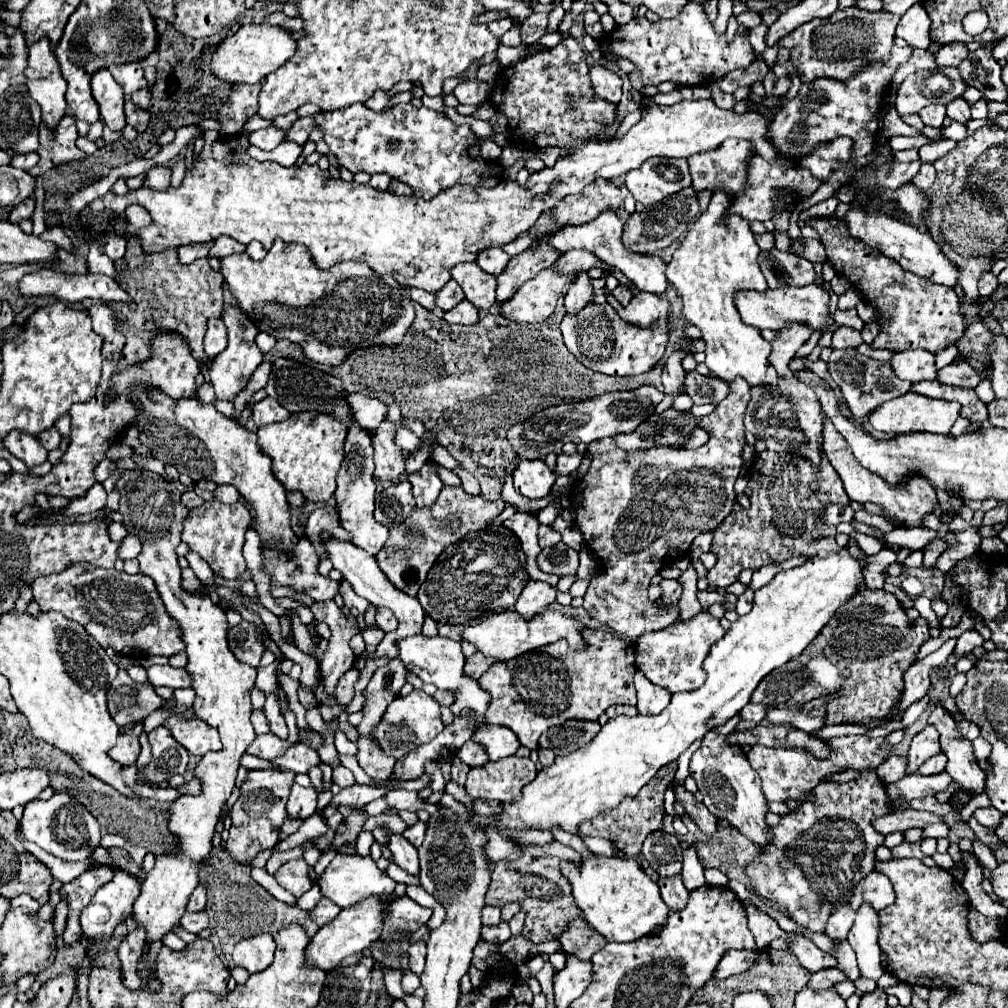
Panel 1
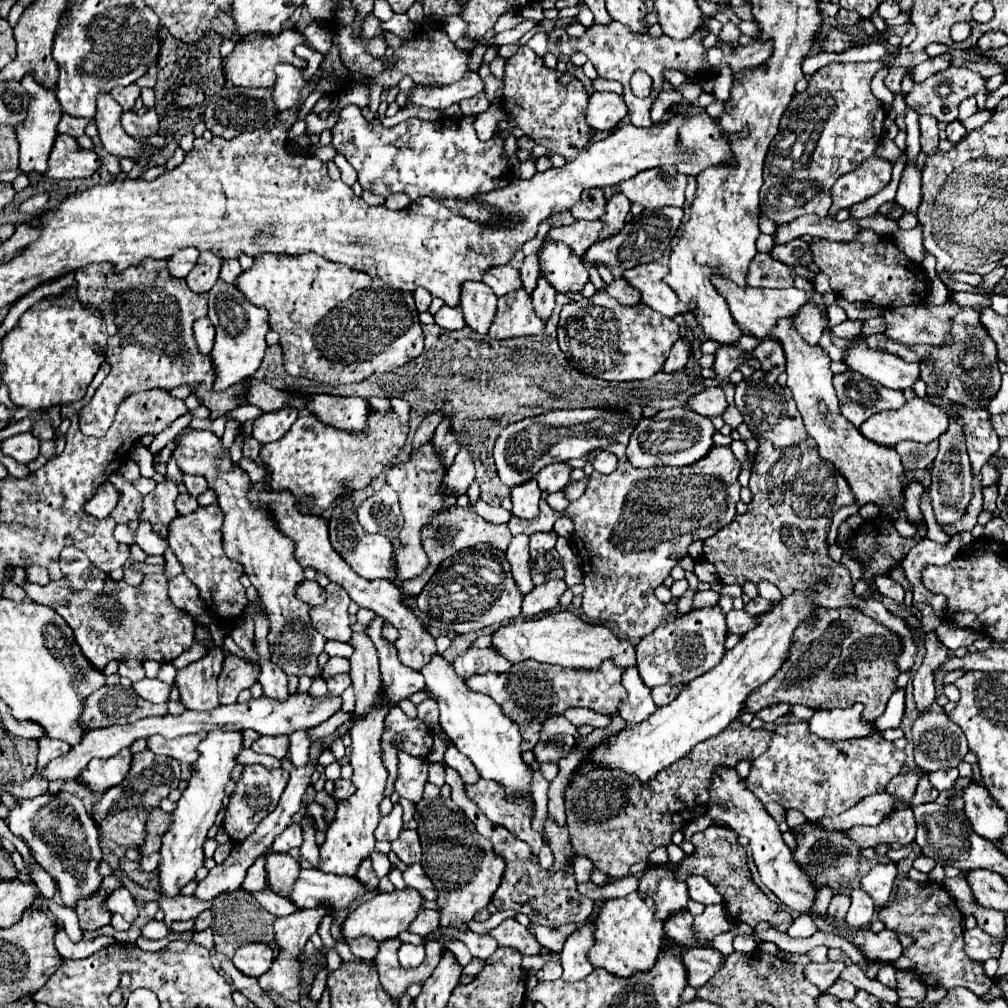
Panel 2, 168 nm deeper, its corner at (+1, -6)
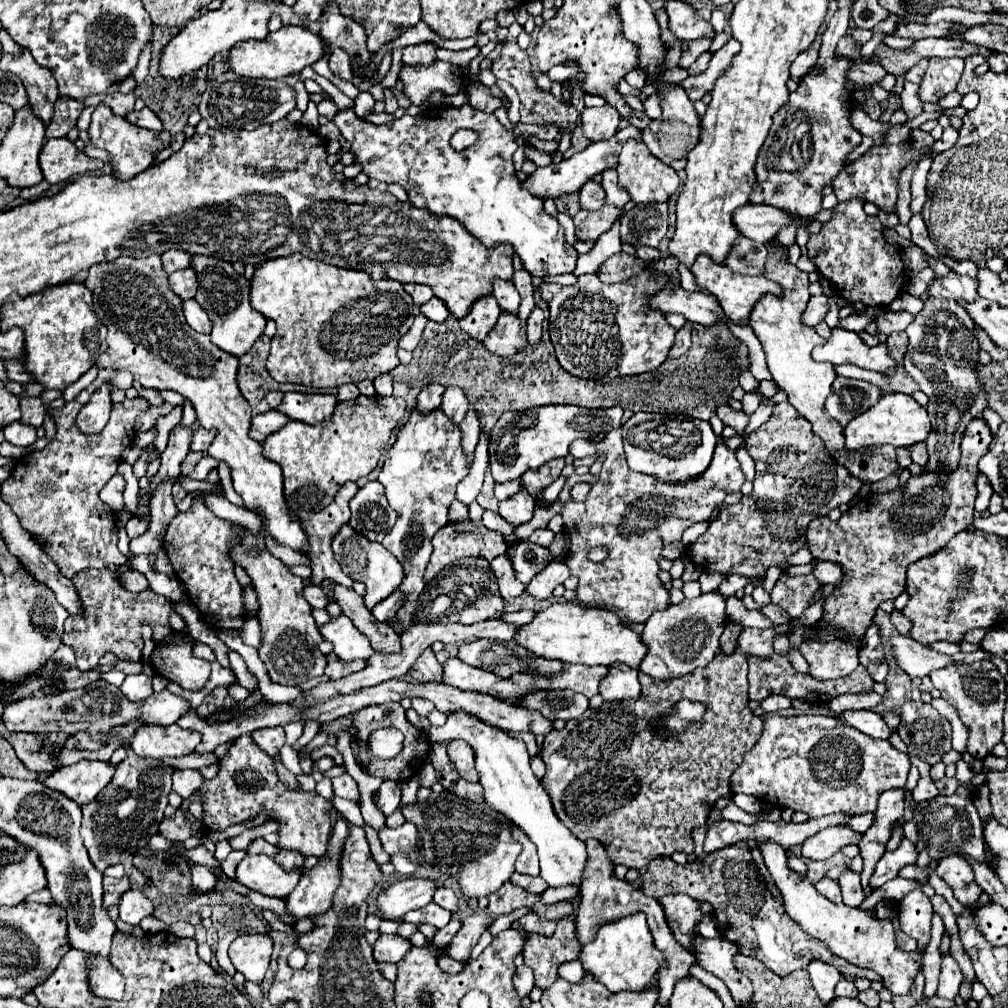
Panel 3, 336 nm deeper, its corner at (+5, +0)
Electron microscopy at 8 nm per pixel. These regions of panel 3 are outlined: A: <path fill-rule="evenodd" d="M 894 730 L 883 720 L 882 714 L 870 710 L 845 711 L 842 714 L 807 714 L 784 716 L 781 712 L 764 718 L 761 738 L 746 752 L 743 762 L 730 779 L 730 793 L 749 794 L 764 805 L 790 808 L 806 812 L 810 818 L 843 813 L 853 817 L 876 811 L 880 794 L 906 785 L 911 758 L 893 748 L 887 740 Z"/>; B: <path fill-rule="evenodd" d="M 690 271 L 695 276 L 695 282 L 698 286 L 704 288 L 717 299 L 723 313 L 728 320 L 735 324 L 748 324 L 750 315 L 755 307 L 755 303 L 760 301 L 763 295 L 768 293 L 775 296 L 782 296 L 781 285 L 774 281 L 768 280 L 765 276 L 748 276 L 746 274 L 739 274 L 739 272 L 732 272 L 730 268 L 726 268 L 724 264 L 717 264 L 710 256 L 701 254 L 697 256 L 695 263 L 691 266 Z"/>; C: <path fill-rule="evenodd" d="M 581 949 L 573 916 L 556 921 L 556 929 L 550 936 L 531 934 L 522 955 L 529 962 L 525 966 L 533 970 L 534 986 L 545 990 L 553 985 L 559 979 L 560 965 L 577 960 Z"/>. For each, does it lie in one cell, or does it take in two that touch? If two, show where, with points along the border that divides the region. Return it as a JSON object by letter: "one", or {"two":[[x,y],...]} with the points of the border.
{"A":{"two":[[837,716],[844,723],[855,727],[874,739],[886,740]]},"B":"one","C":"one"}

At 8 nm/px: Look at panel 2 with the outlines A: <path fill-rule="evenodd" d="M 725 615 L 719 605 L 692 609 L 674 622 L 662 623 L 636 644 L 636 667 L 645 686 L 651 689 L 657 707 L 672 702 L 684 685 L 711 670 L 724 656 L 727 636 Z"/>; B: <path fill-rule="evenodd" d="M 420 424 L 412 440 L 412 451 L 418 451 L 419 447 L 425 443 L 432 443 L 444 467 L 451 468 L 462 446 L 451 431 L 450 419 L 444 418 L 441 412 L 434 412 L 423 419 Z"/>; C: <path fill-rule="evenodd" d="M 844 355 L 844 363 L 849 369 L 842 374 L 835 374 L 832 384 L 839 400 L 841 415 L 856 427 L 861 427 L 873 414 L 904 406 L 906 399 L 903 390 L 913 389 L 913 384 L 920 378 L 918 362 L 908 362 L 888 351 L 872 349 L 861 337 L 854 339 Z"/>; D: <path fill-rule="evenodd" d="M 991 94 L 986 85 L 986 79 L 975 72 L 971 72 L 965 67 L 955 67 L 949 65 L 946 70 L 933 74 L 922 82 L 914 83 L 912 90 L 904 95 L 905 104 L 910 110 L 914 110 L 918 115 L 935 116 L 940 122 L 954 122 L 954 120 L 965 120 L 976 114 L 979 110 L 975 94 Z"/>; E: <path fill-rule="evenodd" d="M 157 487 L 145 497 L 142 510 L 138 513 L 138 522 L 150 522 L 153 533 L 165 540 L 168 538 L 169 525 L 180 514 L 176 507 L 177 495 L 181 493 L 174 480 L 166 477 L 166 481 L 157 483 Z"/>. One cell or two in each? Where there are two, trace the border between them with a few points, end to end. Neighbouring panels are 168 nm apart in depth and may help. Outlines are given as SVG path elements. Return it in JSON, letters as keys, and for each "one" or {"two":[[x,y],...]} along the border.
{"A":{"two":[[683,685],[660,684],[651,689]]},"B":{"two":[[444,418],[433,431],[430,442]]},"C":{"two":[[849,369],[856,370],[881,385],[902,391]]},"D":{"two":[[973,97],[966,98],[958,106],[958,118]]},"E":"one"}

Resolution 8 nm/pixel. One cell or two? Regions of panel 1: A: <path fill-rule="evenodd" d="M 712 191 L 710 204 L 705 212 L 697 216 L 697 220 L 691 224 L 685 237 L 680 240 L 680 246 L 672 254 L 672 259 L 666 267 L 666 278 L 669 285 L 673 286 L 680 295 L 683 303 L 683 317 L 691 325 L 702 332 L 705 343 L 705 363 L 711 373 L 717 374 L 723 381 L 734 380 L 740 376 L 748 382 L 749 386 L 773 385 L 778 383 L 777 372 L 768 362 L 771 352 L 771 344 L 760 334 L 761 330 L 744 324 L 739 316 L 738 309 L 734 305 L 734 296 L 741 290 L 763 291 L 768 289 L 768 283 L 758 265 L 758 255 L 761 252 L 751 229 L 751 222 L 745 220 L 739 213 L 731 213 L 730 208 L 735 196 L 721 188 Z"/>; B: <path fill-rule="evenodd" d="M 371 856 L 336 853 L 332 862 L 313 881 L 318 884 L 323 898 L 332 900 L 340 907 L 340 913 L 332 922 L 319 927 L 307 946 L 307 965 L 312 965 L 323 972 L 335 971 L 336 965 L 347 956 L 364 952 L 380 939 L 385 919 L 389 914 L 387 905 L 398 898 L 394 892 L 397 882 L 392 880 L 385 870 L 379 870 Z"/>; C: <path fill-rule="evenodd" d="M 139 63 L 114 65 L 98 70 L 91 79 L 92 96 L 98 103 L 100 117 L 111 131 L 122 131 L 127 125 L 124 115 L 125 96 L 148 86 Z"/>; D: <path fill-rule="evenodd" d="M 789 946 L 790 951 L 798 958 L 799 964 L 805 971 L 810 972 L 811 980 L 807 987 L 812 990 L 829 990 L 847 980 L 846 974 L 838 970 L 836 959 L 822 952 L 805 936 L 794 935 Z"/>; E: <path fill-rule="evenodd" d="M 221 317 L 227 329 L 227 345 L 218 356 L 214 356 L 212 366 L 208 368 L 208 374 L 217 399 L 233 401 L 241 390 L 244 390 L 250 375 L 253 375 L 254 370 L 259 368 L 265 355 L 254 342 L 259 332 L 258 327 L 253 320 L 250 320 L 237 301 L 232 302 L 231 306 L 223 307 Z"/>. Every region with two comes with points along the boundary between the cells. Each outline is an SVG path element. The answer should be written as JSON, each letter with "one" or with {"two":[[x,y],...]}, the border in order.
{"A":"one","B":{"two":[[392,893],[370,895],[358,903],[350,904],[340,909]]},"C":{"two":[[109,69],[109,73],[125,95]]},"D":{"two":[[836,967],[828,967],[825,970],[815,971],[810,974]]},"E":"one"}

